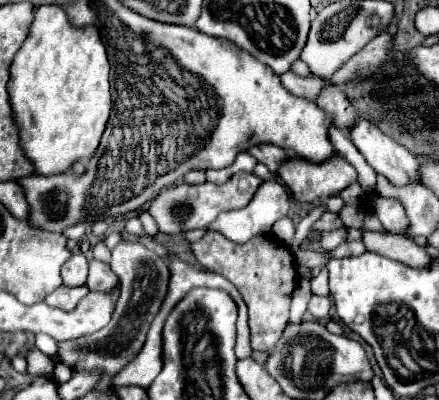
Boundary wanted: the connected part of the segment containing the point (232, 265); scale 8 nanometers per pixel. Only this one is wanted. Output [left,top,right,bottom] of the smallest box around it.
[191,232,297,352]

